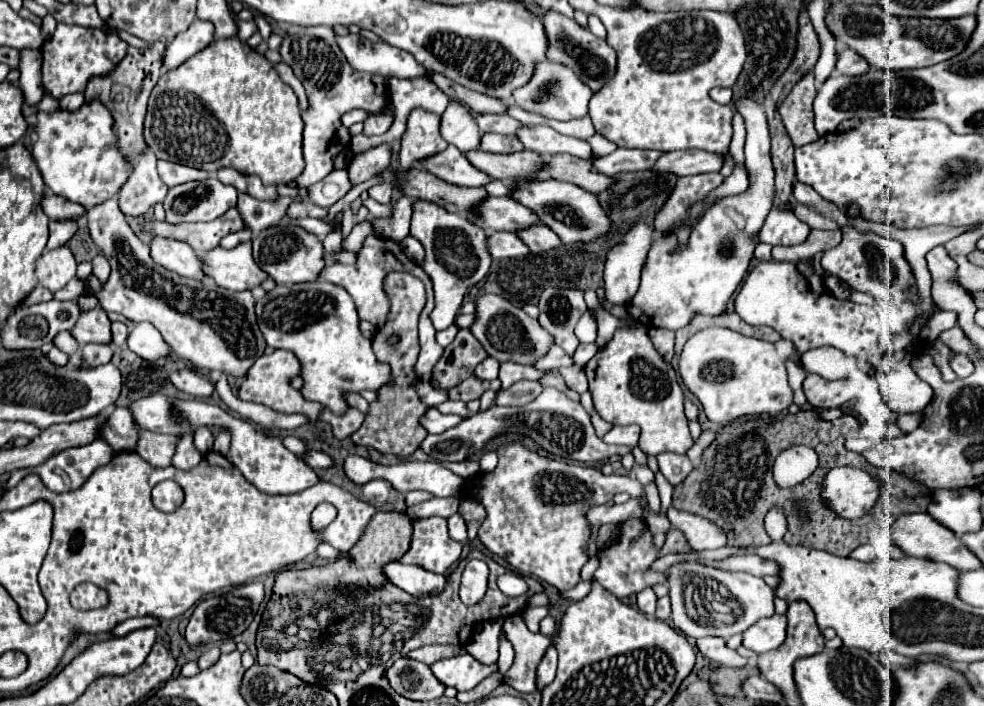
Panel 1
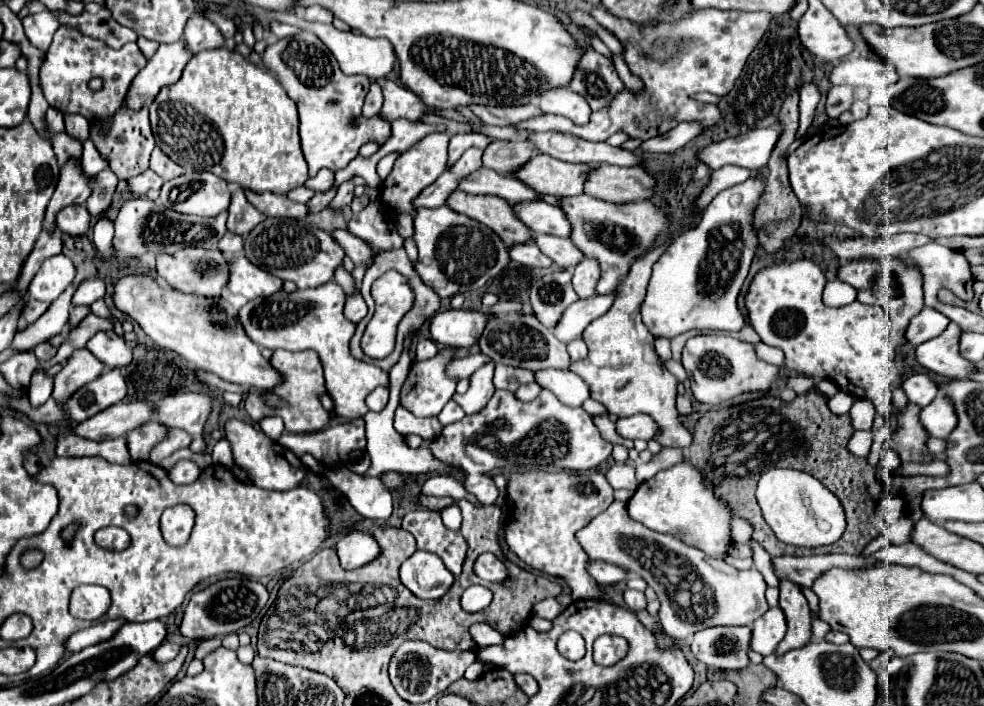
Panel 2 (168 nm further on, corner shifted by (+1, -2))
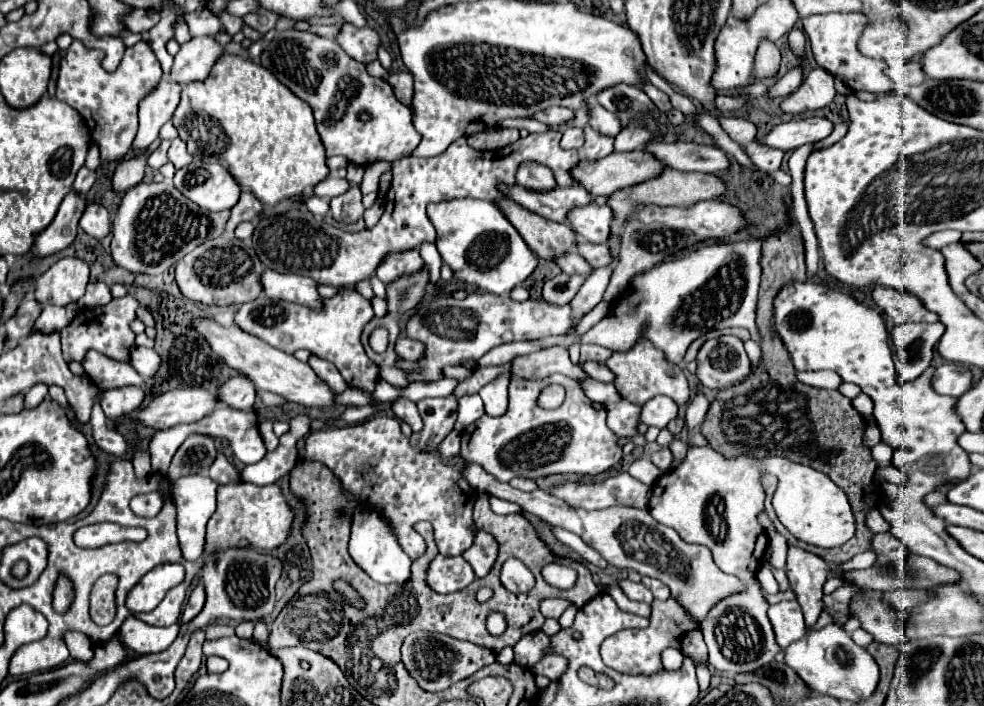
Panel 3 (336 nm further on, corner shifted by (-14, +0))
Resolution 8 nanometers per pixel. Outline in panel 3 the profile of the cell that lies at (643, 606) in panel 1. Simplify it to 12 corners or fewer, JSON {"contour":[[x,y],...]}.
{"contour":[[617,582],[629,600],[653,602],[653,594],[641,582]]}

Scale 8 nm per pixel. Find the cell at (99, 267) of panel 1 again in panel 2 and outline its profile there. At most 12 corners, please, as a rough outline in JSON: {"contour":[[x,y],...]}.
{"contour":[[90,278],[78,286],[72,306],[92,304],[106,292],[100,278]]}

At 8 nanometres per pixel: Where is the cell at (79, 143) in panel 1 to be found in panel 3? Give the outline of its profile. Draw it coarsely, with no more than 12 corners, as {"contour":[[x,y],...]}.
{"contour":[[69,192],[55,220],[35,236],[33,254],[47,258],[75,240],[85,198]]}

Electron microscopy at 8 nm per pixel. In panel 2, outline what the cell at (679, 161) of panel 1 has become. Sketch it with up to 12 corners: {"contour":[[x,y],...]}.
{"contour":[[762,128],[696,152],[710,172],[768,164],[778,130]]}

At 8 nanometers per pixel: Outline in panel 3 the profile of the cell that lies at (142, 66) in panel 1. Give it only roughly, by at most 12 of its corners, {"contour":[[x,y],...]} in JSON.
{"contour":[[169,144],[153,150],[149,160],[151,168],[159,168],[167,162]]}

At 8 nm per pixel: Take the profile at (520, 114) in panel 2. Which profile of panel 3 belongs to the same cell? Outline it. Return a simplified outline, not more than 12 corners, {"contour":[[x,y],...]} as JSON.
{"contour":[[551,106],[535,118],[561,126],[573,120],[573,110]]}

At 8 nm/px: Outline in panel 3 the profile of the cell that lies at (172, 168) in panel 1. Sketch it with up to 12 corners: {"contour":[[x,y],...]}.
{"contour":[[181,138],[171,142],[169,160],[183,168],[193,160]]}

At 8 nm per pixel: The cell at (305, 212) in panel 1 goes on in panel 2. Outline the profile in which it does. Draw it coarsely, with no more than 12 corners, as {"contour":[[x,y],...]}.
{"contour":[[334,190],[316,194],[306,206],[310,214],[324,210],[332,198]]}

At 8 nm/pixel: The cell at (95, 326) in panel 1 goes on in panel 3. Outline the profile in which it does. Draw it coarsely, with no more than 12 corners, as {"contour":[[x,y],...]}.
{"contour":[[131,348],[131,366],[153,378],[161,358],[149,348]]}

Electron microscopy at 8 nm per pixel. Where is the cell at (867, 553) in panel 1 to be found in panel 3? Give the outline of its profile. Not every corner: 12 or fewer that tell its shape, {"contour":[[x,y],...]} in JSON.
{"contour":[[877,508],[867,512],[871,532],[887,532],[887,522]]}

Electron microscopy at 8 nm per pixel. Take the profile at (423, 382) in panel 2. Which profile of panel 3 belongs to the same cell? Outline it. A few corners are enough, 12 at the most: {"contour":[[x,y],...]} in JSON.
{"contour":[[457,398],[417,402],[423,430],[409,444],[433,452],[453,430]]}

